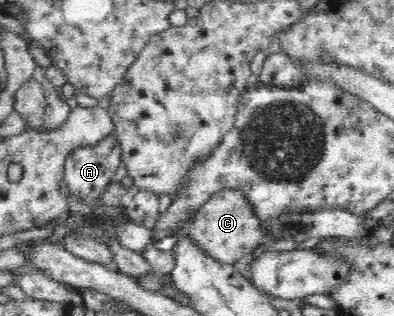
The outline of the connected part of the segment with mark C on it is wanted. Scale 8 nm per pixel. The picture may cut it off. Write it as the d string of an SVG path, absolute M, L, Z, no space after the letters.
M222 188L211 194L199 208L191 226L188 229L190 238L194 238L210 256L226 263L234 264L239 258L253 253L262 239L261 220L242 189Z

